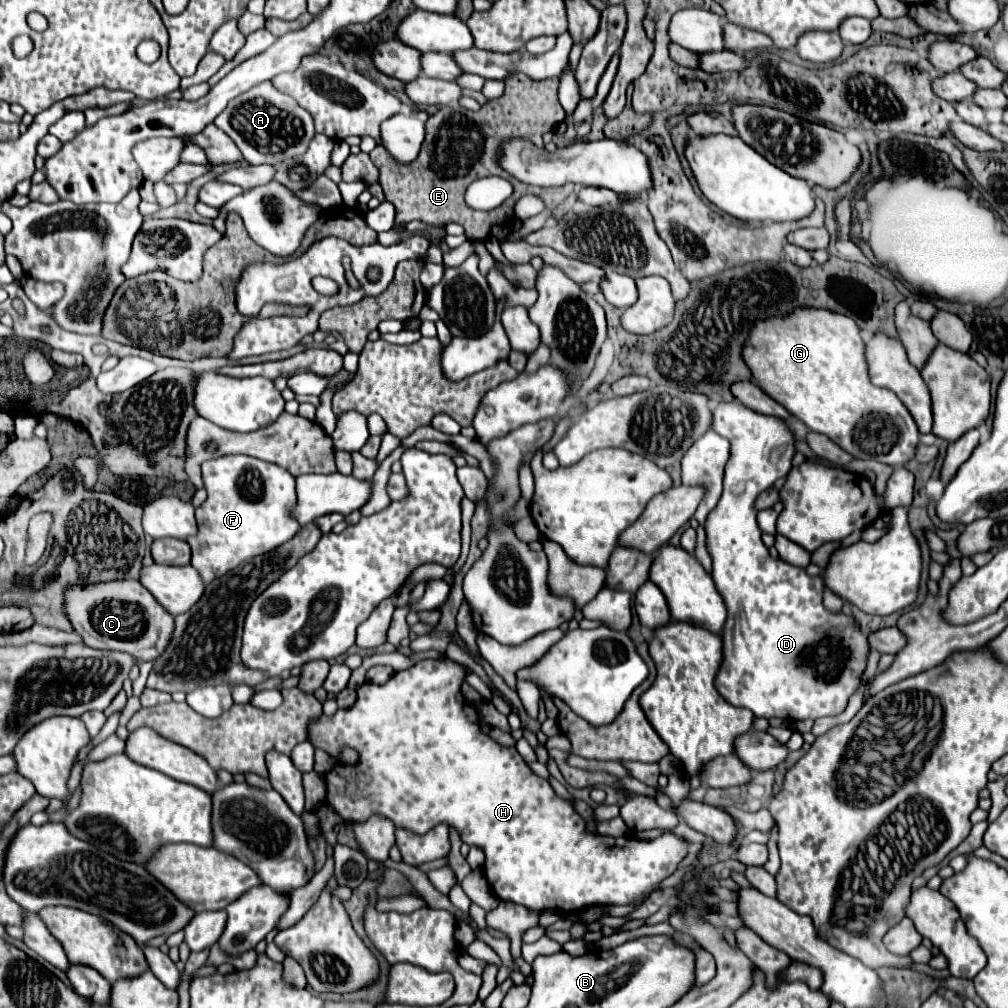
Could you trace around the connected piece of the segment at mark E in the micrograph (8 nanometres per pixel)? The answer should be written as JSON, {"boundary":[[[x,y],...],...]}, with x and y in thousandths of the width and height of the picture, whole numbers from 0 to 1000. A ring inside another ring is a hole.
{"boundary":[[[513,71],[501,77],[503,87],[499,97],[479,103],[475,111],[461,109],[455,103],[445,103],[436,107],[430,115],[426,115],[422,123],[422,141],[418,147],[418,155],[412,159],[412,163],[394,165],[390,163],[390,159],[386,159],[386,153],[382,153],[380,147],[372,145],[372,149],[366,155],[368,161],[376,167],[376,183],[382,190],[382,196],[392,204],[392,228],[398,230],[400,224],[408,218],[420,218],[424,222],[434,222],[434,224],[445,220],[457,222],[457,212],[465,212],[461,214],[461,222],[459,222],[461,234],[465,238],[481,238],[487,232],[489,222],[505,222],[509,218],[509,202],[525,188],[527,192],[537,194],[545,208],[557,202],[568,190],[568,183],[551,185],[551,187],[533,187],[533,185],[517,183],[515,179],[509,179],[509,175],[493,167],[497,139],[517,135],[517,137],[527,137],[531,145],[539,145],[539,133],[549,129],[549,125],[553,125],[561,117],[561,109],[557,107],[553,97],[555,79],[557,75],[529,79]],[[481,175],[497,175],[509,183],[509,192],[505,200],[499,200],[495,206],[487,210],[469,208],[459,198],[463,185],[469,179]]]}

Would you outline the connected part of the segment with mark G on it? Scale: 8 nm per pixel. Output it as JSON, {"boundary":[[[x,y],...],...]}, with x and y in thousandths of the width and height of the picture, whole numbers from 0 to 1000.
{"boundary":[[[789,306],[781,313],[753,317],[741,331],[735,355],[743,363],[747,377],[761,389],[761,393],[793,415],[803,427],[822,433],[848,454],[866,454],[882,462],[896,462],[908,452],[912,427],[896,399],[886,389],[862,379],[856,337],[852,333],[852,323],[844,315],[816,306]]]}

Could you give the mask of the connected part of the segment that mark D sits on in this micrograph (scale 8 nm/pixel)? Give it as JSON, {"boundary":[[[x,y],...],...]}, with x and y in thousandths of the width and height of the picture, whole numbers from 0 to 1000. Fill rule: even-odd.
{"boundary":[[[713,399],[707,407],[707,427],[725,438],[725,454],[719,462],[719,480],[713,500],[703,508],[699,518],[701,548],[707,556],[707,577],[715,589],[721,615],[715,627],[717,655],[709,671],[713,688],[735,702],[743,702],[749,710],[777,712],[777,714],[811,714],[814,710],[828,710],[838,704],[842,690],[850,685],[852,673],[858,665],[862,641],[860,631],[854,629],[852,619],[838,609],[826,609],[816,601],[816,575],[814,571],[801,571],[797,563],[785,562],[775,554],[765,554],[755,538],[751,522],[751,506],[747,504],[753,488],[765,484],[769,476],[781,472],[789,452],[789,435],[779,417],[759,413],[743,407],[733,399]],[[769,444],[779,444],[771,458],[765,458]]]}

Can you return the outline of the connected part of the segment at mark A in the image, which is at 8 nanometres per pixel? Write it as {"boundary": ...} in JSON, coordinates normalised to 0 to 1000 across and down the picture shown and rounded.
{"boundary":[[[259,81],[245,91],[231,97],[225,107],[213,117],[213,125],[219,127],[241,151],[247,163],[279,163],[285,157],[305,151],[309,137],[313,135],[311,117],[289,95],[275,91],[269,81]]]}

